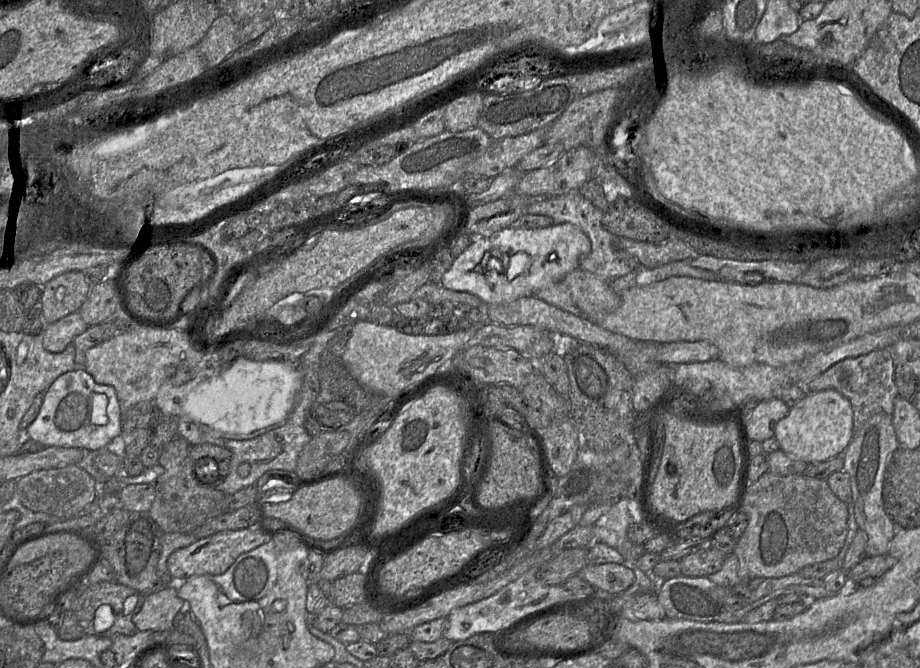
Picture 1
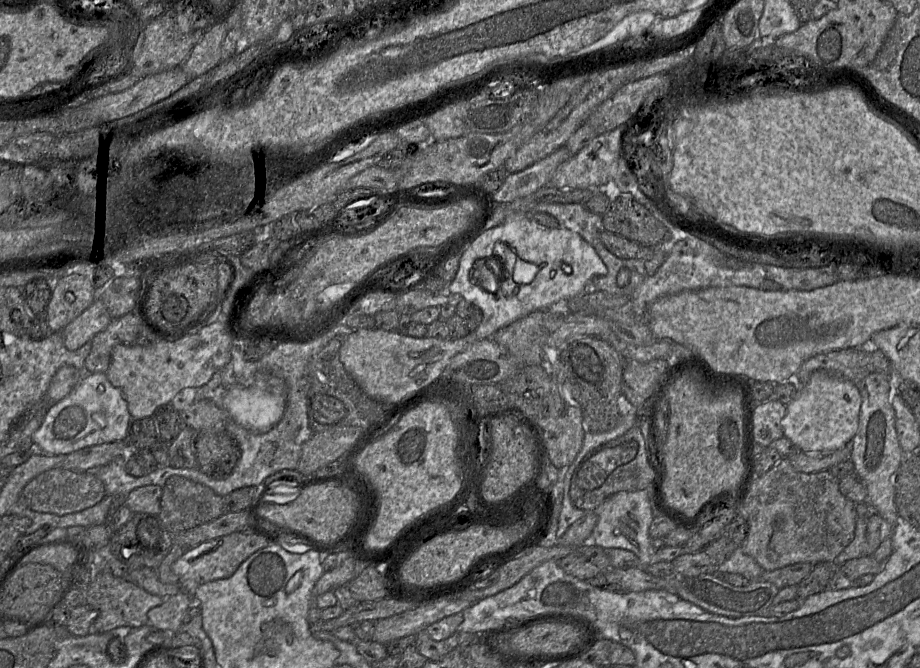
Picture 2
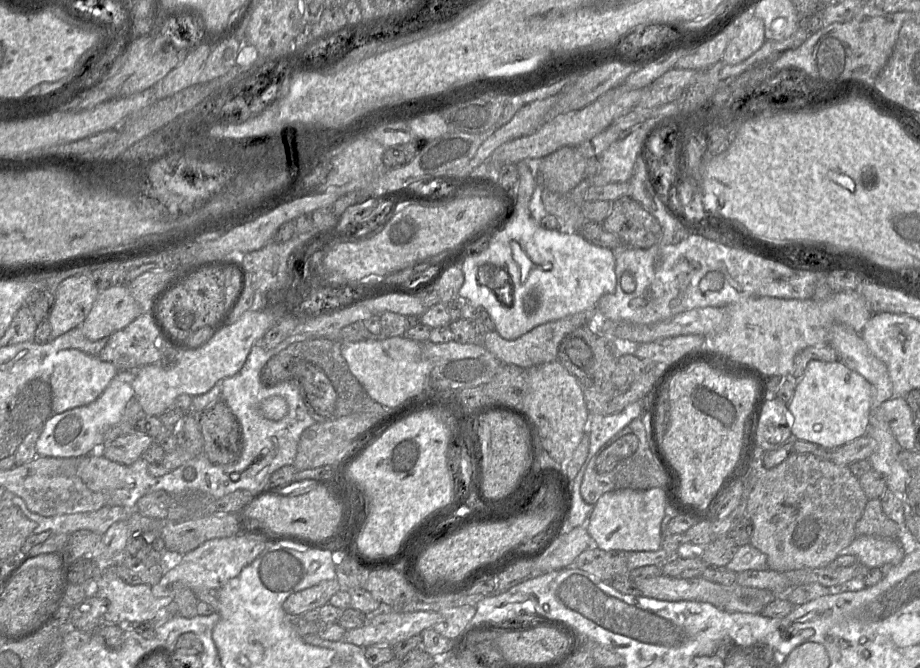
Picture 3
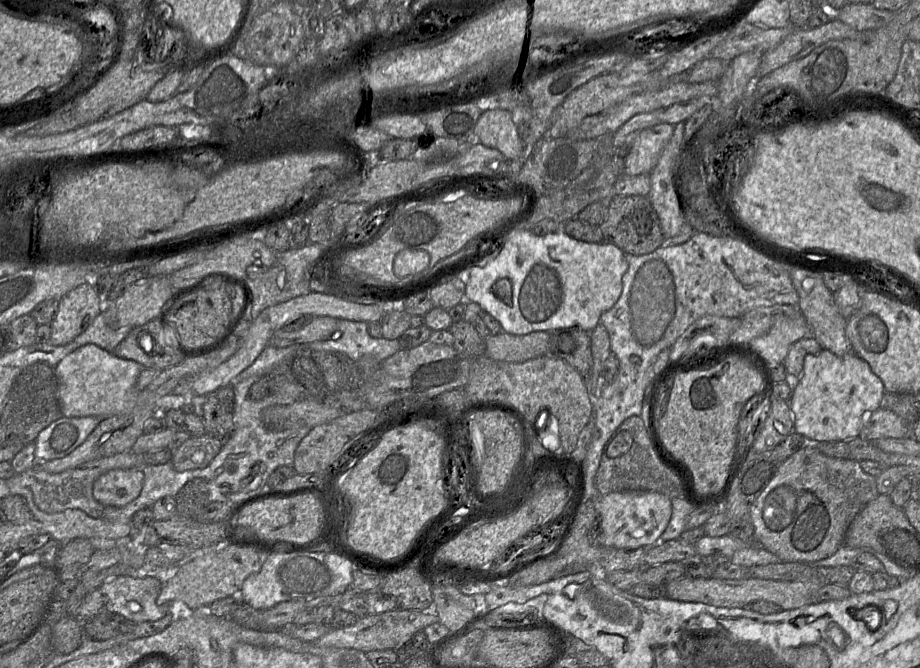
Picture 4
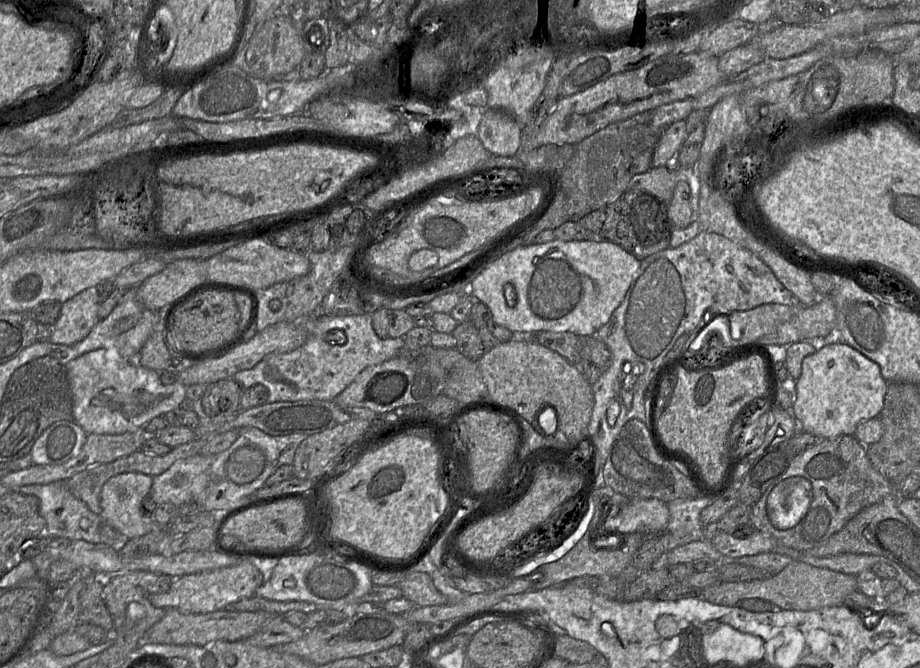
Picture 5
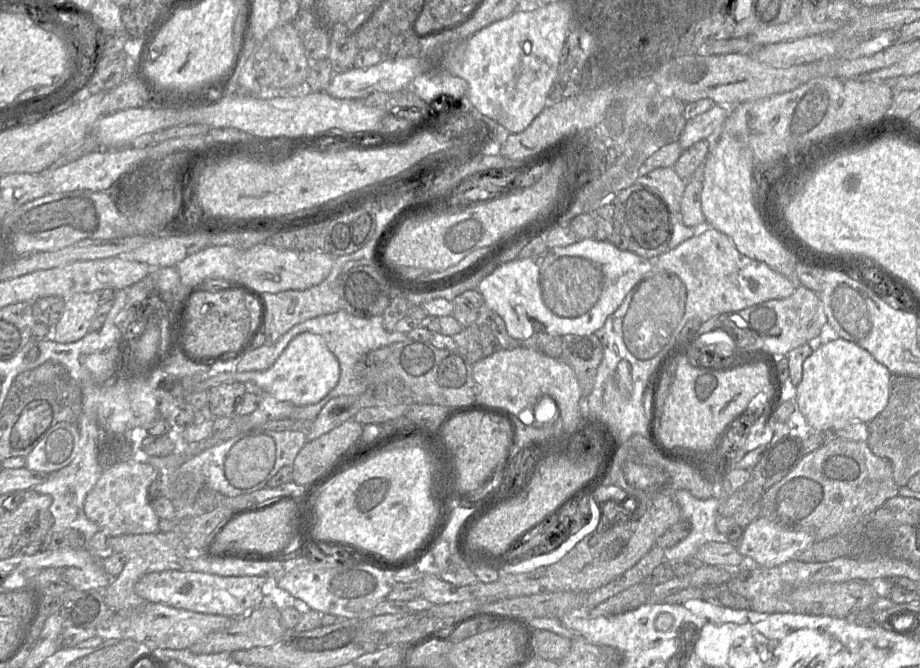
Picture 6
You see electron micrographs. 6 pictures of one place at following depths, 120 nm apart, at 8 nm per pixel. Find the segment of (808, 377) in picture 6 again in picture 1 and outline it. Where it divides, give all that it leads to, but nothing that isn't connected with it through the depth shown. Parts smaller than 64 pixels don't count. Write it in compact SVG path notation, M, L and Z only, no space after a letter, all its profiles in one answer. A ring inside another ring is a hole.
M827 389L807 394L775 426L774 437L790 457L817 463L843 455L854 436L853 409L840 392Z

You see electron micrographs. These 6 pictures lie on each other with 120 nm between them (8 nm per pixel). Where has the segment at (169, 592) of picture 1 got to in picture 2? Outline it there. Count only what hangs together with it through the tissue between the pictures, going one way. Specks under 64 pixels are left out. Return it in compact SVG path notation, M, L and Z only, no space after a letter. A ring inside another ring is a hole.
M183 592L162 598L164 602L148 612L146 625L165 632L178 632L184 615L192 606L193 598Z

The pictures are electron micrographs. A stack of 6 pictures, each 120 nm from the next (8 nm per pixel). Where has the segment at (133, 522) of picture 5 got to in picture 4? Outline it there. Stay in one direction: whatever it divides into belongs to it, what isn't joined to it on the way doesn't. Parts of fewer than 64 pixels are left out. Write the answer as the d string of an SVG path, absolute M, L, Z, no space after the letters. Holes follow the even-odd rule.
M142 468L114 469L95 480L93 496L104 506L122 507L139 496L143 484Z

